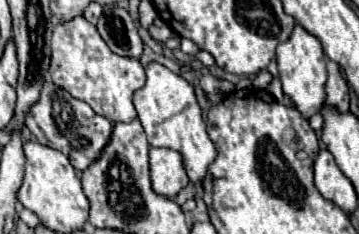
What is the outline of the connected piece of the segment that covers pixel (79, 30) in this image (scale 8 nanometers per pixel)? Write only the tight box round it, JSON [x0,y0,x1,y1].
[50,16,146,122]

